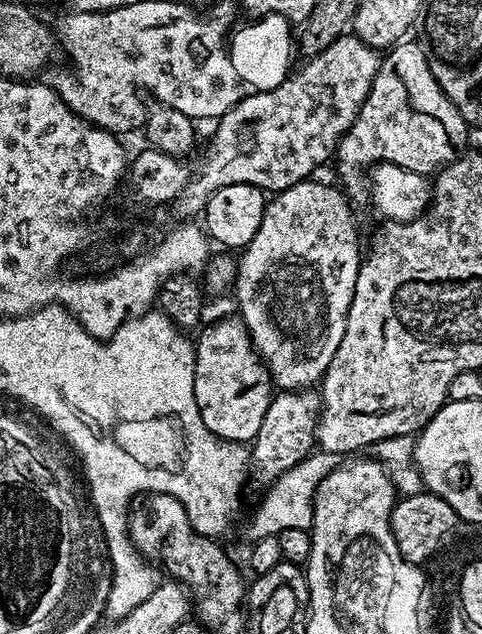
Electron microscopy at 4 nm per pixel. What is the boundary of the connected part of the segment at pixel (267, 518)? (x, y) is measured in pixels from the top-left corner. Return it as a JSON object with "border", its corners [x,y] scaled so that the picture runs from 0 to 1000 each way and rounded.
{"border":[[[651,711],[633,721],[627,732],[614,732],[604,741],[595,741],[556,765],[550,784],[517,826],[519,847],[525,852],[575,845],[587,836],[612,836],[614,833],[649,831],[649,789],[658,784],[658,770],[674,749],[697,738],[701,721],[687,713]]]}

